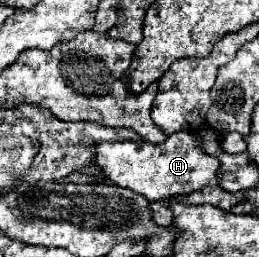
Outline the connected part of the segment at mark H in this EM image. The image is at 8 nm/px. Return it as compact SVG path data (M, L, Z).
M191 132L171 134L163 144L151 146L147 142L101 142L95 146L93 164L115 184L121 188L129 188L135 194L145 196L149 202L167 200L169 196L183 196L203 186L219 184L219 160L205 154L201 150L199 136Z

